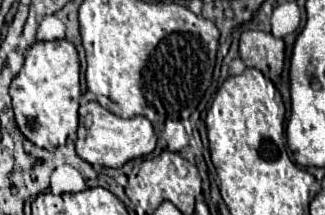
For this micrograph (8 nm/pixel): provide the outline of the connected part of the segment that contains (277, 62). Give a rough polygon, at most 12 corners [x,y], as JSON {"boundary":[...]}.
{"boundary":[[245,30],[239,56],[273,84],[281,80],[285,44],[267,32]]}

